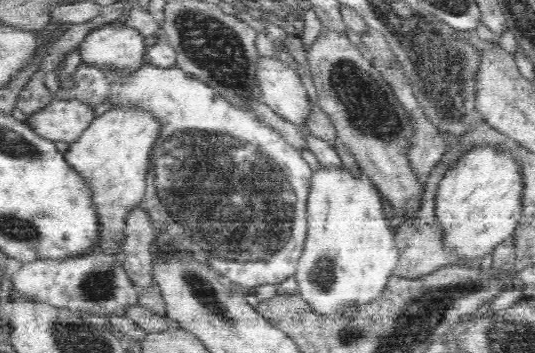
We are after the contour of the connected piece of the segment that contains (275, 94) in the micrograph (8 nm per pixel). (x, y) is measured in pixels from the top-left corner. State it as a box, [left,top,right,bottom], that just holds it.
[256,56,311,125]

